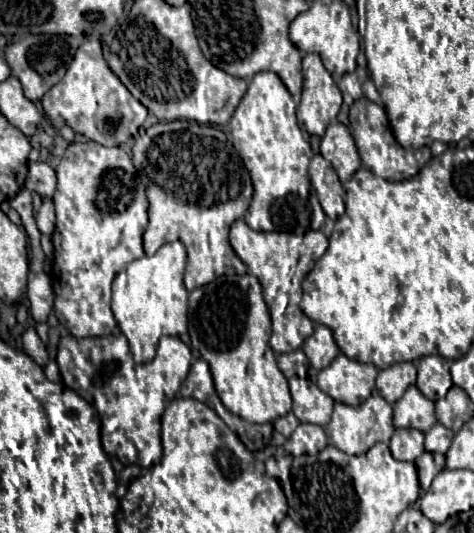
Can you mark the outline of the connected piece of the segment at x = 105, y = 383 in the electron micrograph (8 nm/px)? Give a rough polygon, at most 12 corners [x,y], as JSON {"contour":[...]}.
{"contour":[[124,334],[64,336],[62,382],[96,408],[102,446],[160,462],[160,416],[192,352],[160,338],[138,365]]}

